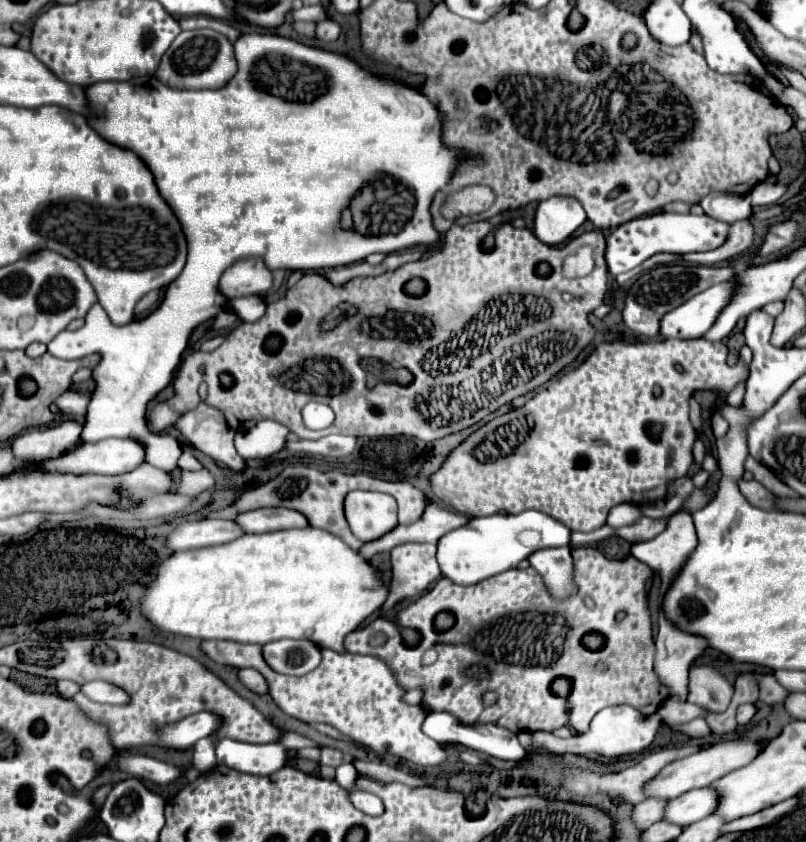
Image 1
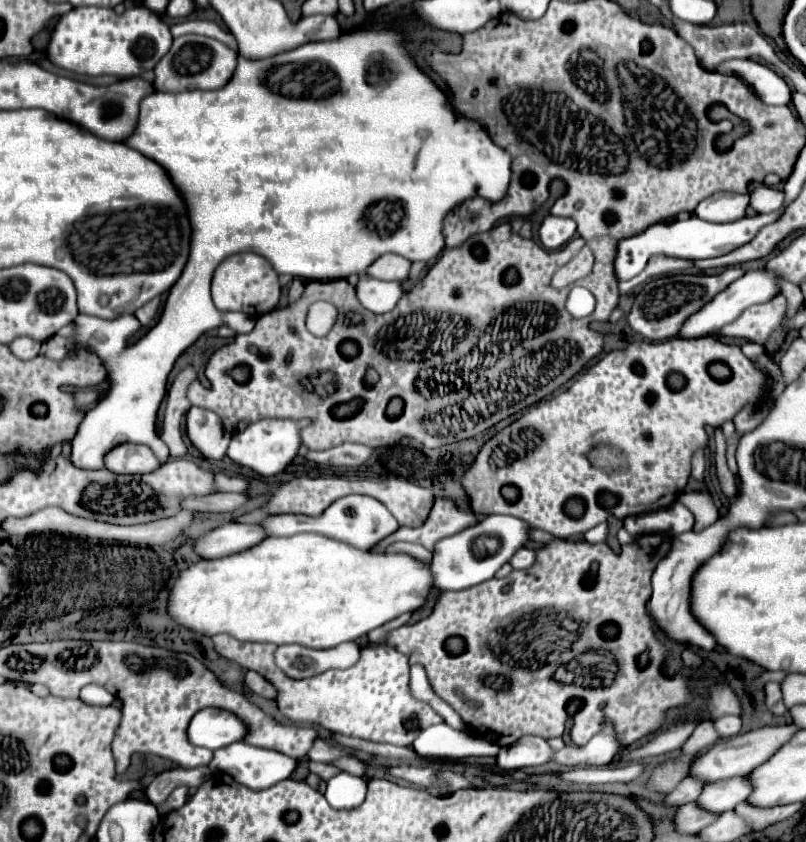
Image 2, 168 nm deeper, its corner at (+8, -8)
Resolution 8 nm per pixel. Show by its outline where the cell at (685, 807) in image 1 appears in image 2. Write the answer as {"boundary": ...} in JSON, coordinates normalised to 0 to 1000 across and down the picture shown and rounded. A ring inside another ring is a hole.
{"boundary":[[[909,923],[875,932],[870,944],[865,947],[865,956],[880,966],[900,966],[909,963],[909,958],[924,951],[927,944],[929,930],[924,930],[924,923]]]}

